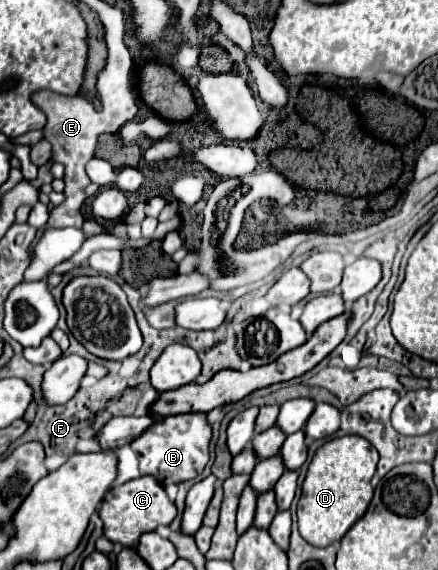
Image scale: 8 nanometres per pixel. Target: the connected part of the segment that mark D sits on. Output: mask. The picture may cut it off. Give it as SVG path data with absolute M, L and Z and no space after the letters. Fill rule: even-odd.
M341 436L317 448L297 506L299 532L309 544L323 548L341 540L341 536L365 514L373 498L371 478L375 474L377 460L379 454L371 448L369 440L363 440L361 436Z

